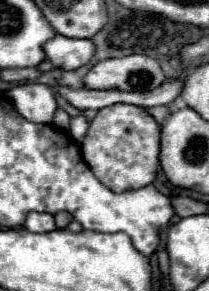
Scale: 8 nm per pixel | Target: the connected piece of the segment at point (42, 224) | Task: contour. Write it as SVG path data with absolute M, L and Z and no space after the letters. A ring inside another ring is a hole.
M29 213L27 221L25 221L25 229L33 231L33 233L47 233L55 229L55 221L53 215L49 213Z

